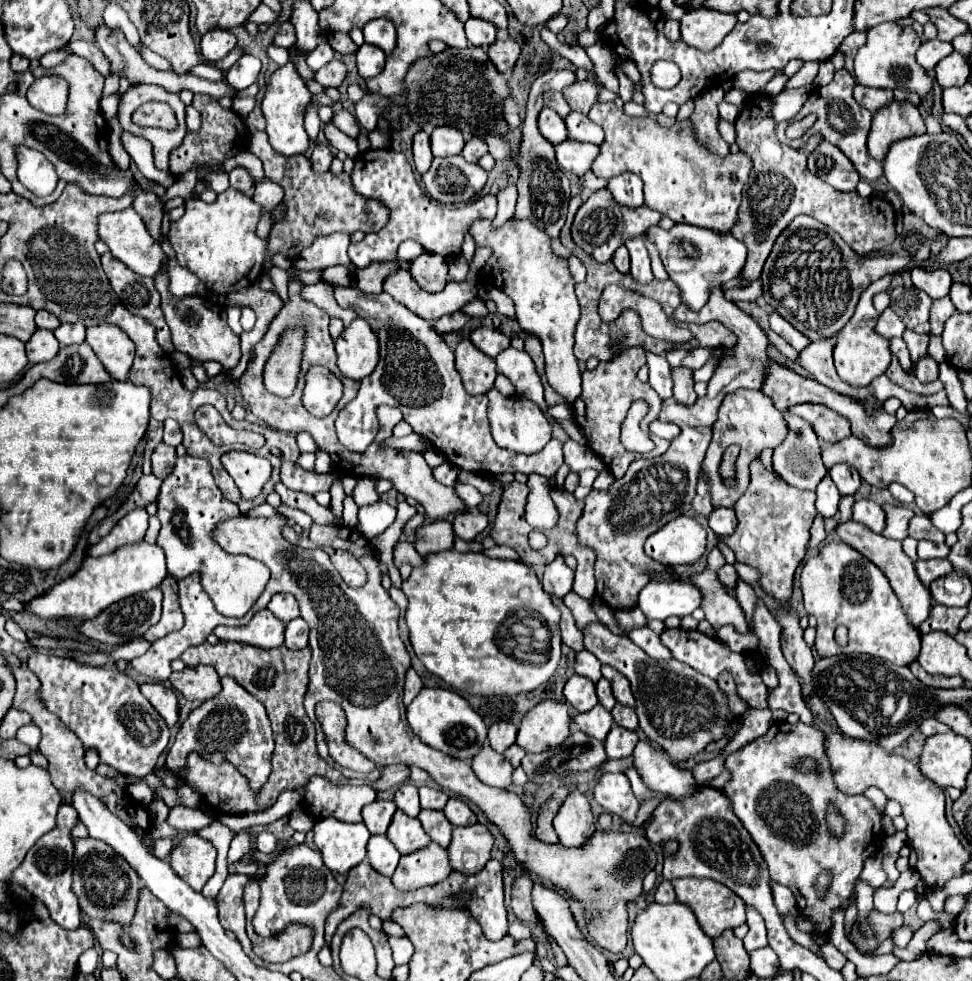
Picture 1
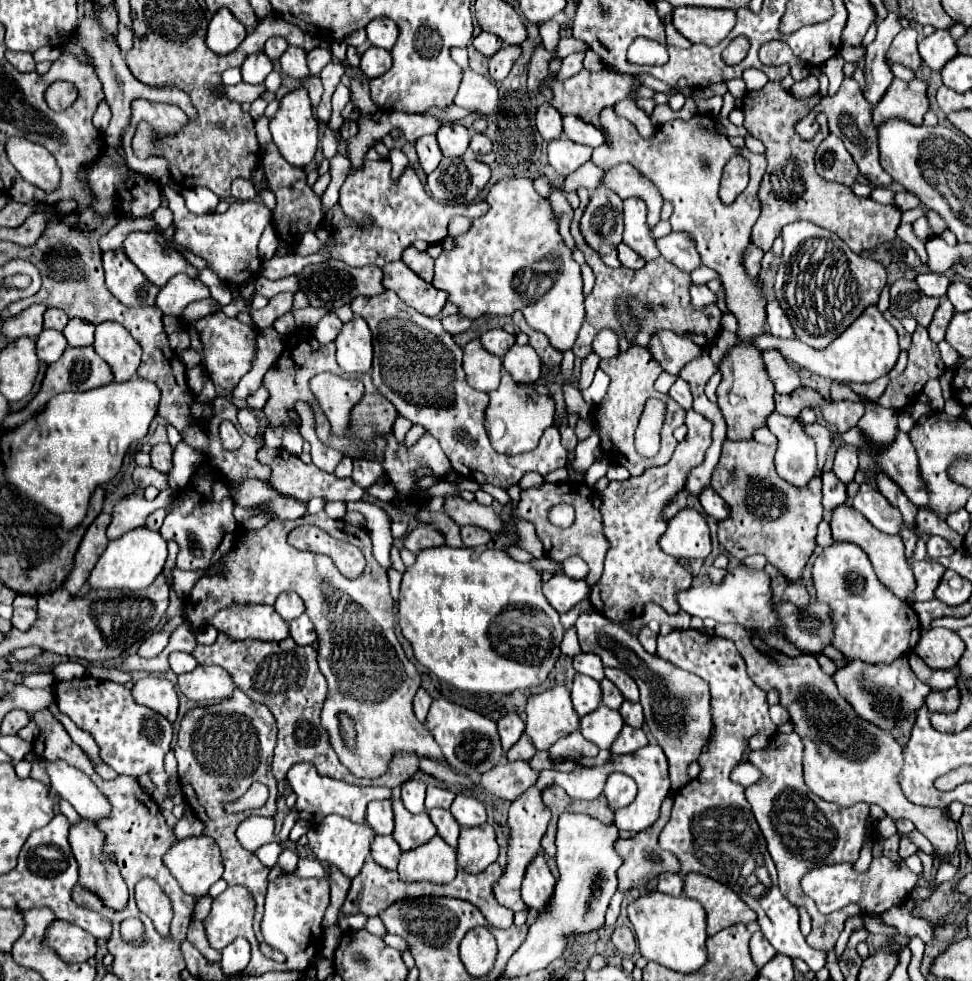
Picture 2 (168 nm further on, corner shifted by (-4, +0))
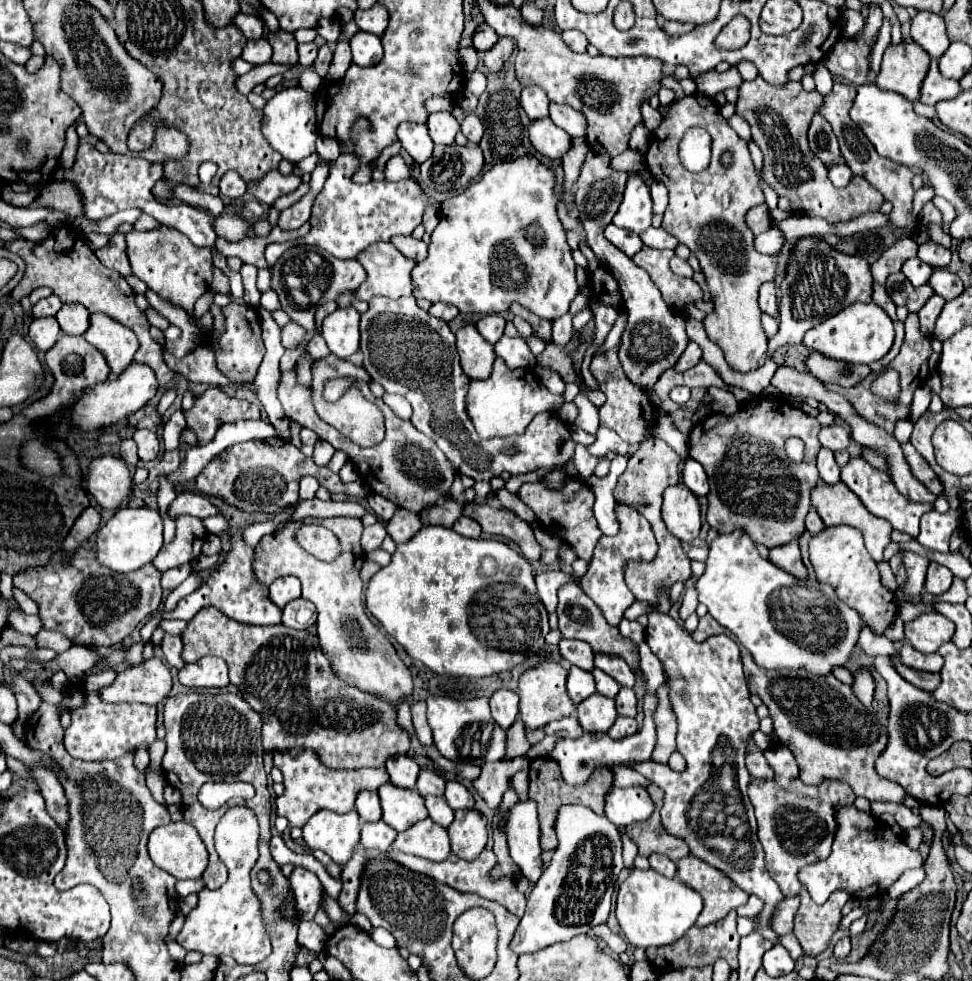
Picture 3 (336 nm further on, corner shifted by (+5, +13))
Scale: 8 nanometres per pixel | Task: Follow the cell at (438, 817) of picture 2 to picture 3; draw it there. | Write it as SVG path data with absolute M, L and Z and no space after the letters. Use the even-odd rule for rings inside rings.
M428 795L426 797L426 809L430 813L430 819L442 827L448 827L454 821L454 811L448 807L444 797L434 797Z

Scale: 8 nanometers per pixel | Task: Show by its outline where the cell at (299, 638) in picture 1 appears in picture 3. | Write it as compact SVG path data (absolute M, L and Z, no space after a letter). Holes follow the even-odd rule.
M294 599L284 607L282 625L292 629L308 629L316 623L316 607L306 599Z

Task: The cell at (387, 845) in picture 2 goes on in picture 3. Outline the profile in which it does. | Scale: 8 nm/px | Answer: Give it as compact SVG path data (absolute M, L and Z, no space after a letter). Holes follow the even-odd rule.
M376 821L376 823L364 823L362 825L362 839L360 843L368 849L368 851L374 851L374 853L384 853L392 841L396 839L396 831L386 825L384 821Z

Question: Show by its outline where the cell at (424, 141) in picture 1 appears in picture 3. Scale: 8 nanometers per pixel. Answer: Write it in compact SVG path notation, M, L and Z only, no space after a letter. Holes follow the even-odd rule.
M402 123L398 127L398 139L418 165L424 163L432 155L434 143L428 135L428 129L420 123Z

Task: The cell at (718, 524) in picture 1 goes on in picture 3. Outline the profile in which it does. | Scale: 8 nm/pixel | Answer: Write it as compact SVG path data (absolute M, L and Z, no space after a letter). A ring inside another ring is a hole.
M690 457L684 461L682 479L684 479L684 485L690 491L694 491L694 495L708 495L708 477L698 461L694 461Z

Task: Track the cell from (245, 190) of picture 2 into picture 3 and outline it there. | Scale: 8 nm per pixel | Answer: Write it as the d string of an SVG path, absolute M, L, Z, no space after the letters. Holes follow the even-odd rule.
M228 171L222 179L220 179L220 193L224 197L230 199L238 199L246 193L246 183L242 181L242 177L236 171Z

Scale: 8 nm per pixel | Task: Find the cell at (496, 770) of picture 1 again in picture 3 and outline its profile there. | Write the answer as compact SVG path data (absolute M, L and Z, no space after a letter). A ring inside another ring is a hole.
M522 757L512 759L512 761L486 763L486 765L482 765L480 777L474 781L474 789L486 801L486 805L490 809L496 809L502 801L504 791L508 789L510 777L520 769L528 769L528 765L530 765L530 761L522 759Z

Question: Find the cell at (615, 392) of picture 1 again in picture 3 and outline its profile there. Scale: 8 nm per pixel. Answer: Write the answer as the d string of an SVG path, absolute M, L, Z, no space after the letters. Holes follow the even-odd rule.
M618 347L610 349L606 355L594 355L590 373L598 381L598 389L606 395L606 403L598 409L600 413L600 427L616 431L626 443L638 443L644 437L644 431L654 425L652 405L648 403L644 391L638 385L632 385L626 375L622 373L620 361L618 361Z

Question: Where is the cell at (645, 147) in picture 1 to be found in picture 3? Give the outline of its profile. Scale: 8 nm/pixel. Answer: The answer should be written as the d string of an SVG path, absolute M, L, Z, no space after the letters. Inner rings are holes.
M696 93L678 101L672 107L670 117L662 121L656 133L652 133L646 163L652 177L664 183L670 191L670 203L666 207L662 227L684 243L700 261L706 287L714 303L712 313L708 313L704 319L708 337L724 351L730 367L742 373L756 369L766 353L766 333L760 323L758 287L776 277L778 257L758 253L754 249L754 233L746 225L746 213L764 203L746 141L740 139L720 115L714 99ZM690 127L704 127L714 137L712 161L702 173L690 173L678 159L678 143L684 131ZM726 151L732 153L732 165L728 167L720 161L722 153Z

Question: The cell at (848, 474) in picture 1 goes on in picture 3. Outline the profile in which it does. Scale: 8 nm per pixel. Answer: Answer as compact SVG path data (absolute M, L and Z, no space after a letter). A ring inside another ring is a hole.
M830 425L830 427L820 429L818 439L820 439L822 447L826 447L830 451L842 451L848 447L850 433L842 425Z

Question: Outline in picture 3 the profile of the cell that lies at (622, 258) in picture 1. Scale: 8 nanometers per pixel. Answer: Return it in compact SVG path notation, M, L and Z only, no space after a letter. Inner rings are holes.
M610 223L606 227L606 239L616 245L620 251L624 251L628 257L636 255L640 249L642 249L642 239L638 235L634 235L632 231L626 231L626 229L620 229L616 227L614 223Z

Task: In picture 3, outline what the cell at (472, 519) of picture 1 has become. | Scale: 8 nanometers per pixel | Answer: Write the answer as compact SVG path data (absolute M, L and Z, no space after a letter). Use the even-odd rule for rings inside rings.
M464 515L452 525L452 529L454 529L456 533L460 533L460 535L464 535L464 537L472 537L472 539L478 539L478 537L482 535L482 527L480 527L474 519L464 517Z

